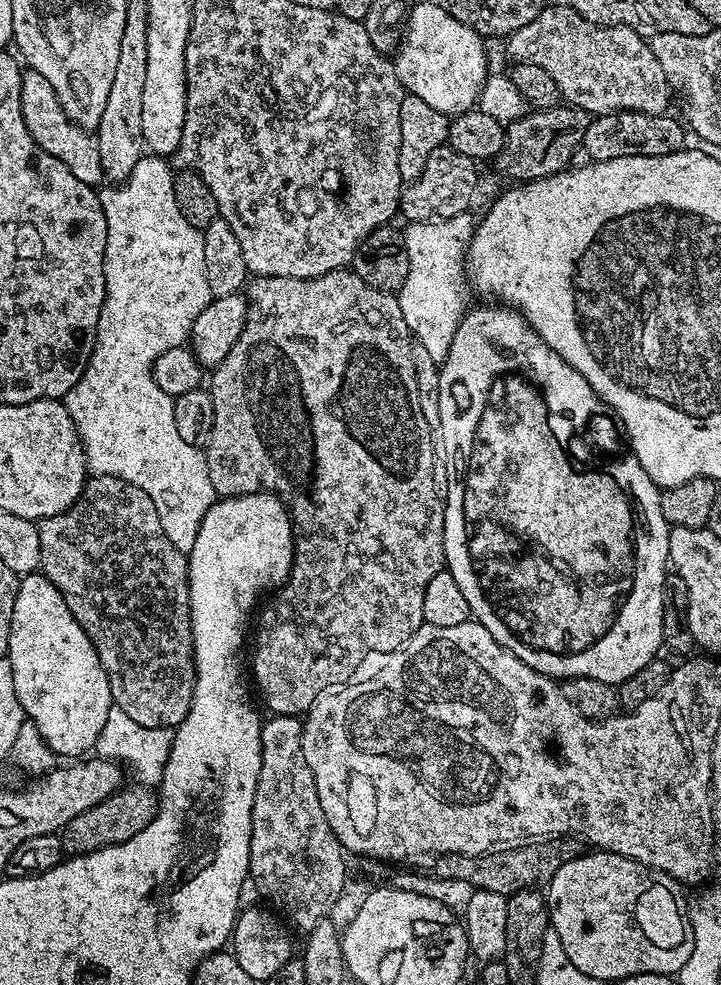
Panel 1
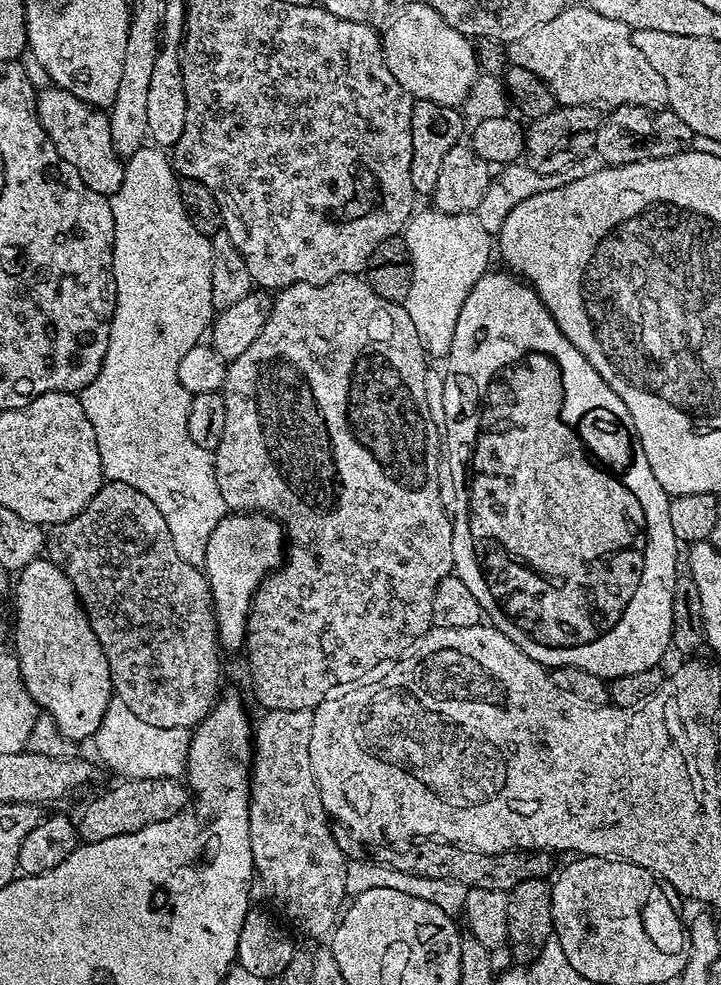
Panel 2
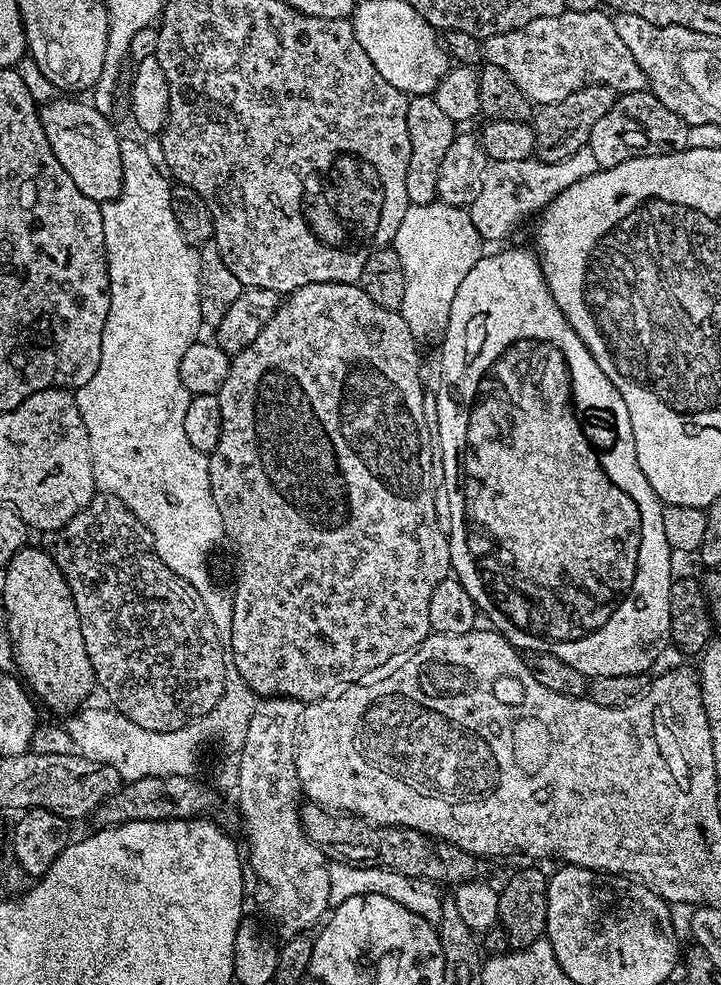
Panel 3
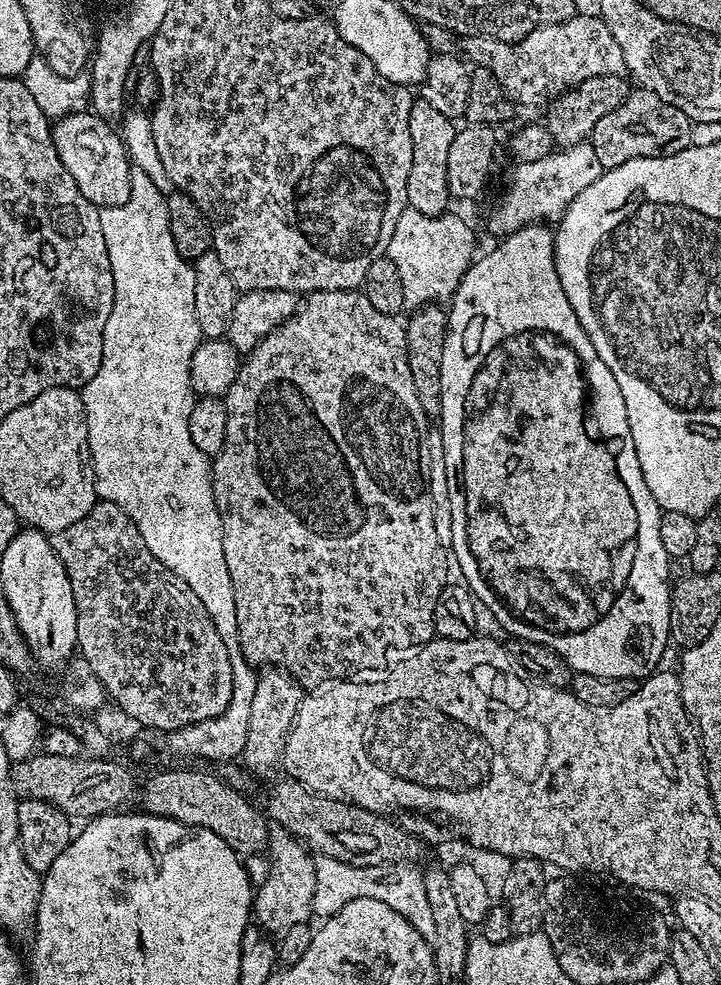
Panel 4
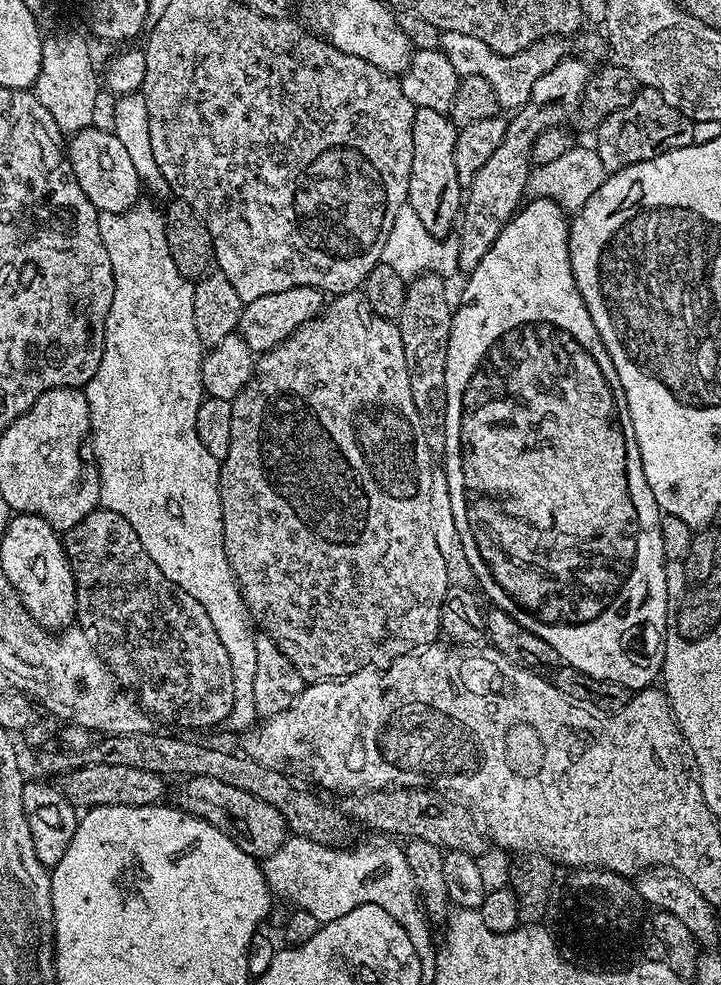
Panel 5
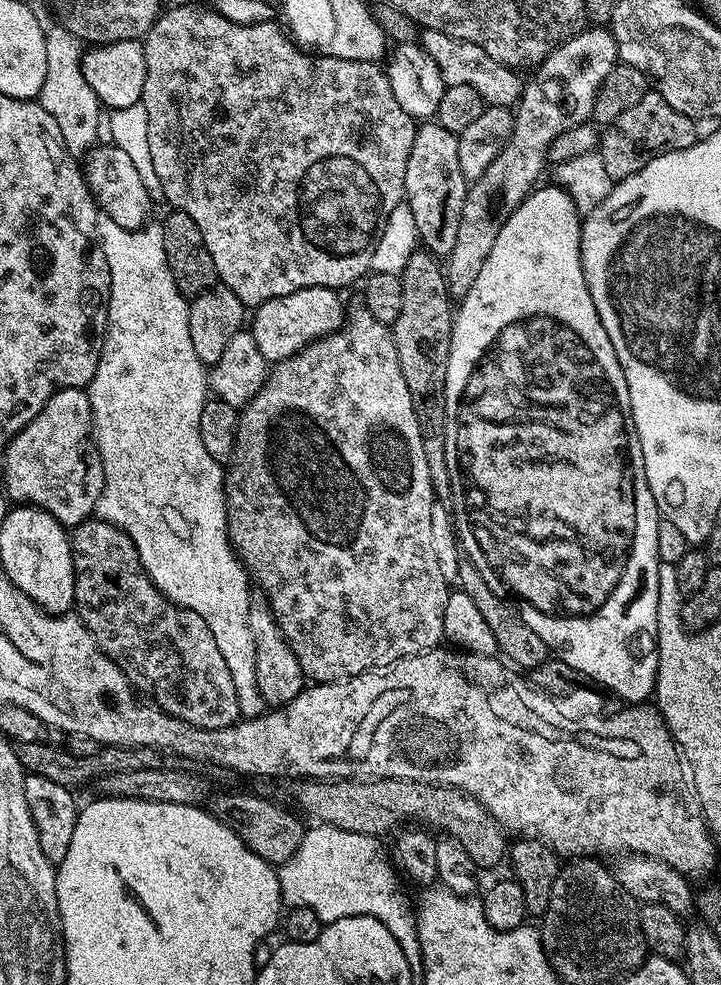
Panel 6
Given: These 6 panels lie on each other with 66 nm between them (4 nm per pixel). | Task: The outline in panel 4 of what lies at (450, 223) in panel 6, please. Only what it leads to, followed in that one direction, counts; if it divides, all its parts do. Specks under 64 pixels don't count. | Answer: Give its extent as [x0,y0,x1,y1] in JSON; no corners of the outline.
[406,98,458,216]

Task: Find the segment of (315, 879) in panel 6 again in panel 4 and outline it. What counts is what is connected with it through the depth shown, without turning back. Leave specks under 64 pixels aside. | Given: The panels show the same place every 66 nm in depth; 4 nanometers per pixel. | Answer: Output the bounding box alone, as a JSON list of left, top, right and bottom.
[313,857,434,937]

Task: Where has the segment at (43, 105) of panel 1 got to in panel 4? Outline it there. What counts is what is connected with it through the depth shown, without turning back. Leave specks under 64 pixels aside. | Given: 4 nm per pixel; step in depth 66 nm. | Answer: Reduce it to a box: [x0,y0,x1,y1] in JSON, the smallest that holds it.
[52,110,133,208]

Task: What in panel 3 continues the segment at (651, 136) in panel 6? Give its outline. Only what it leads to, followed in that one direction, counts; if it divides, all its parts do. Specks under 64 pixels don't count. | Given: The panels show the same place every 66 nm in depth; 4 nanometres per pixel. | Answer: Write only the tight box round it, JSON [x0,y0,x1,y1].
[587,90,689,168]

